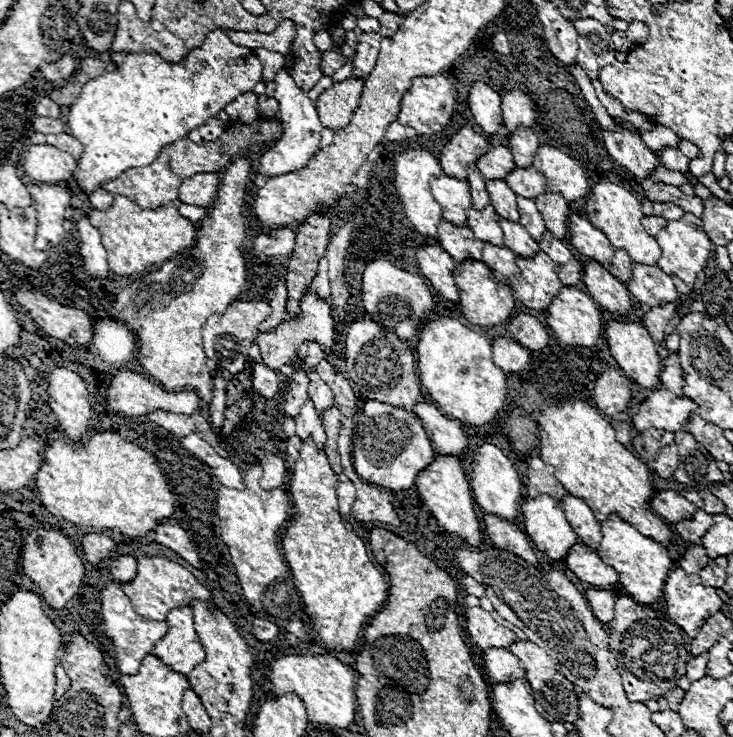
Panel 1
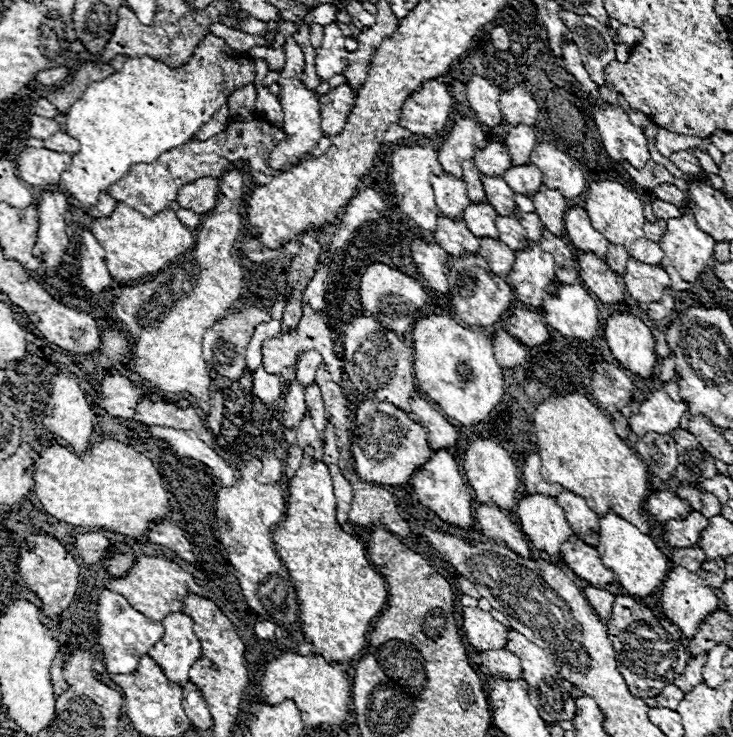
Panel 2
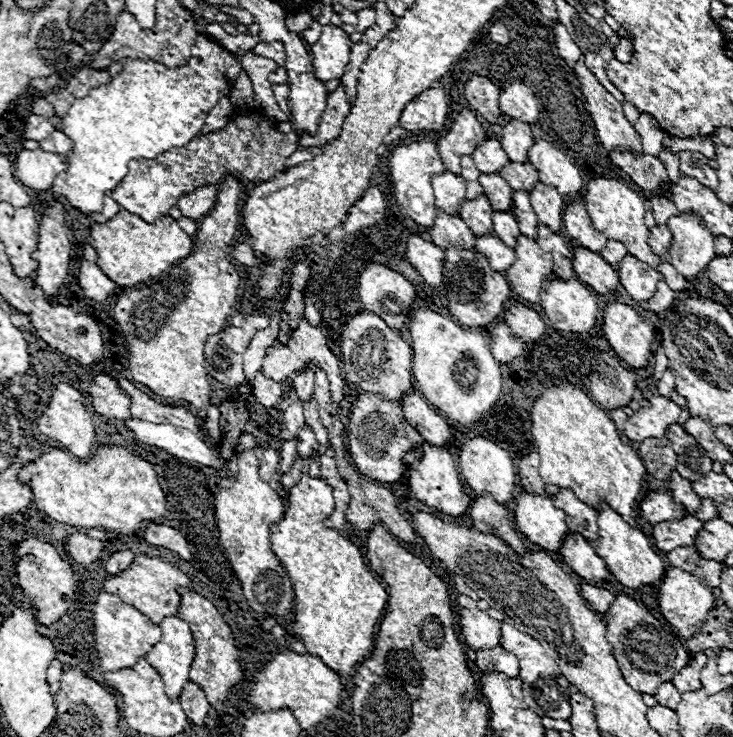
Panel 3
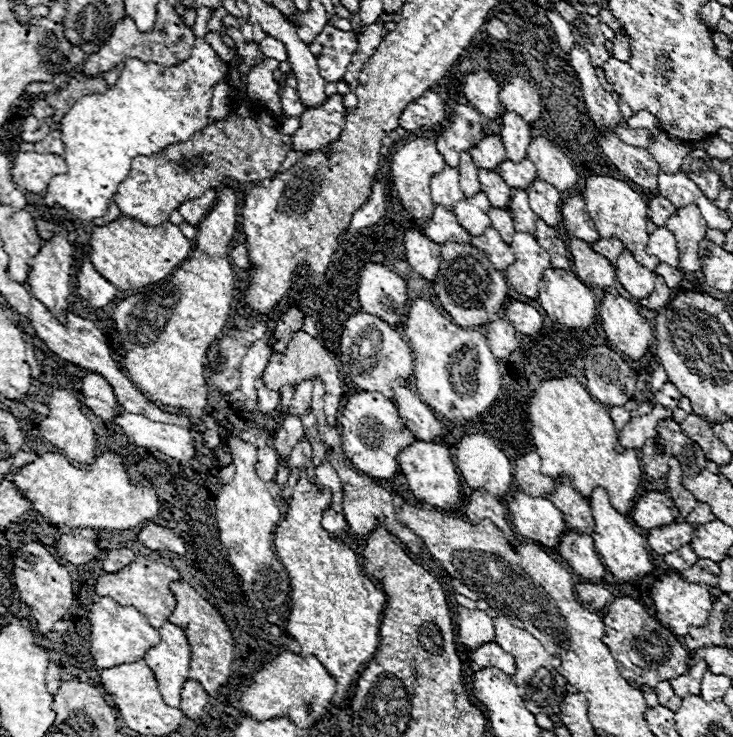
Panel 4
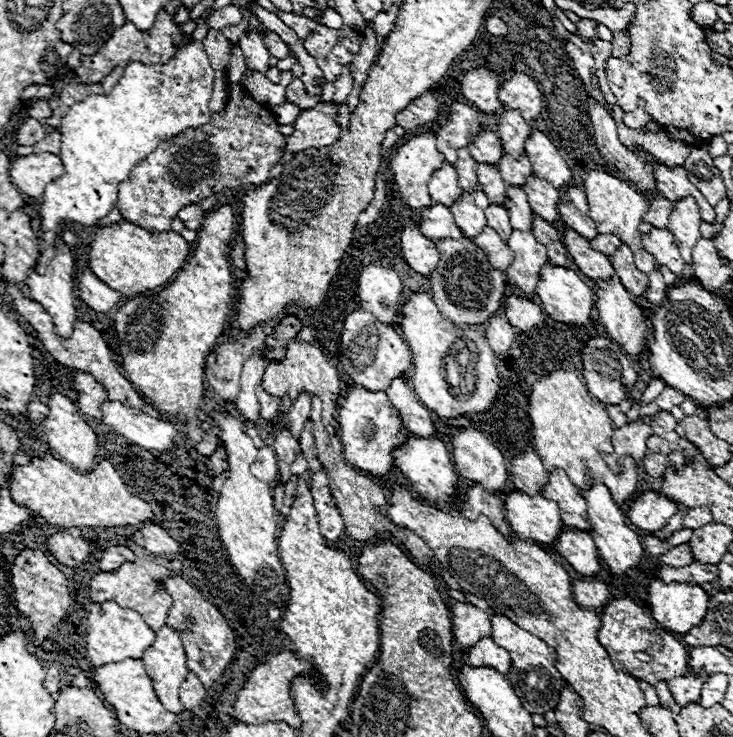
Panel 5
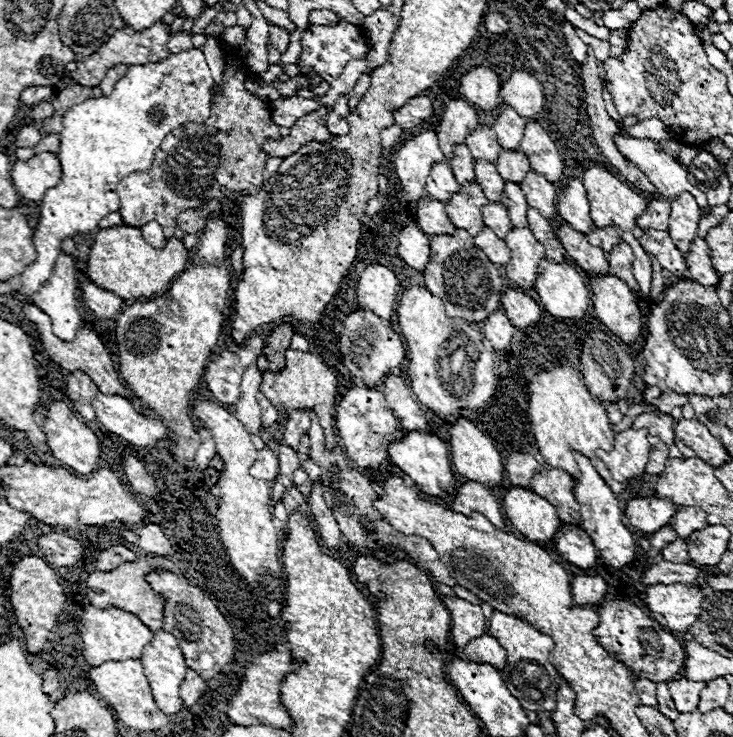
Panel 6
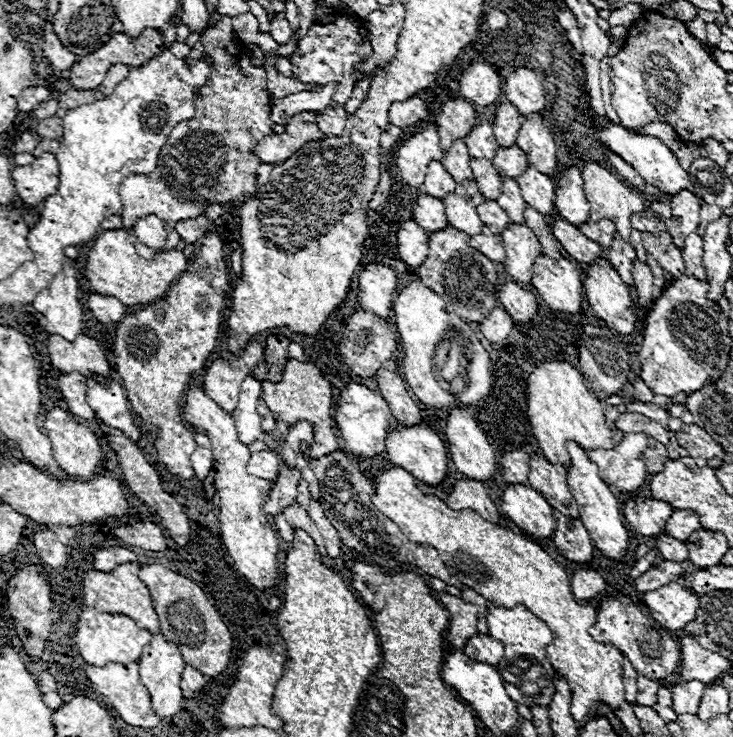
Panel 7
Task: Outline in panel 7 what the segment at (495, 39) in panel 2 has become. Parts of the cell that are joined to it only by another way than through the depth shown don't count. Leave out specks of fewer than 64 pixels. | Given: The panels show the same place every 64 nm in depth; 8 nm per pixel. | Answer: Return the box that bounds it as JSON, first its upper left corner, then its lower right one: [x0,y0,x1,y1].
[484,8,508,30]

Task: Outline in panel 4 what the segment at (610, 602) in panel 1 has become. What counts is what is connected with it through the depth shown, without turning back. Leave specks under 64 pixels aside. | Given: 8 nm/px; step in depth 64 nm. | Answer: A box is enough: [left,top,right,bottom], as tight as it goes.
[576,582,614,610]

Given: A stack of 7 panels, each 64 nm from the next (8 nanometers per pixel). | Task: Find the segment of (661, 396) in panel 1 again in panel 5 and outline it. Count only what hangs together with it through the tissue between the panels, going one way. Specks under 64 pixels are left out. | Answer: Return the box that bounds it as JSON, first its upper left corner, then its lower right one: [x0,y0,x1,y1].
[602,422,652,474]

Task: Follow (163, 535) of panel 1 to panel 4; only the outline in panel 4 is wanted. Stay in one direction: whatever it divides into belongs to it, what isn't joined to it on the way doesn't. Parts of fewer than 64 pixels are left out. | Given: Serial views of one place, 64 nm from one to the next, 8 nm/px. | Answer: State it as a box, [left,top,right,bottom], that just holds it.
[138,522,186,554]

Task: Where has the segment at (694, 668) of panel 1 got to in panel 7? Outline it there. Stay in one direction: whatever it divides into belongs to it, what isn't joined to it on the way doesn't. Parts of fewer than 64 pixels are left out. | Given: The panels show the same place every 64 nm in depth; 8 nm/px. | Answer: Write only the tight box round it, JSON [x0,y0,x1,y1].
[672,680,706,714]

